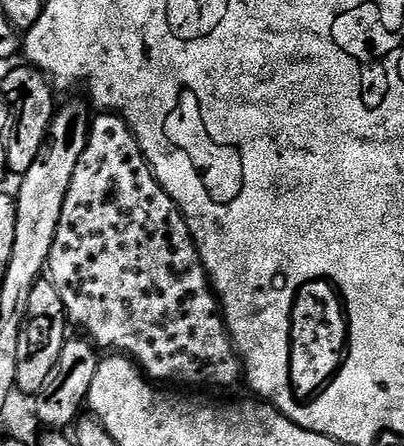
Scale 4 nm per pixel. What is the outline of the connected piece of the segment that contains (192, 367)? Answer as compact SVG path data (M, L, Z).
M101 113L89 124L87 149L83 149L83 157L79 157L79 165L75 165L75 177L71 177L71 189L67 189L67 201L63 201L63 213L59 217L57 236L49 254L47 275L62 297L68 322L73 325L78 323L86 331L82 332L98 348L120 349L124 354L132 357L150 380L161 385L198 383L201 387L229 387L236 379L242 378L243 364L233 347L233 338L229 336L229 328L226 327L225 317L221 314L221 304L217 302L217 296L209 285L209 277L205 274L205 266L201 264L189 227L181 216L181 210L177 208L175 200L162 189L157 178L153 176L153 170L145 160L139 141L134 137L129 124L120 115Z

